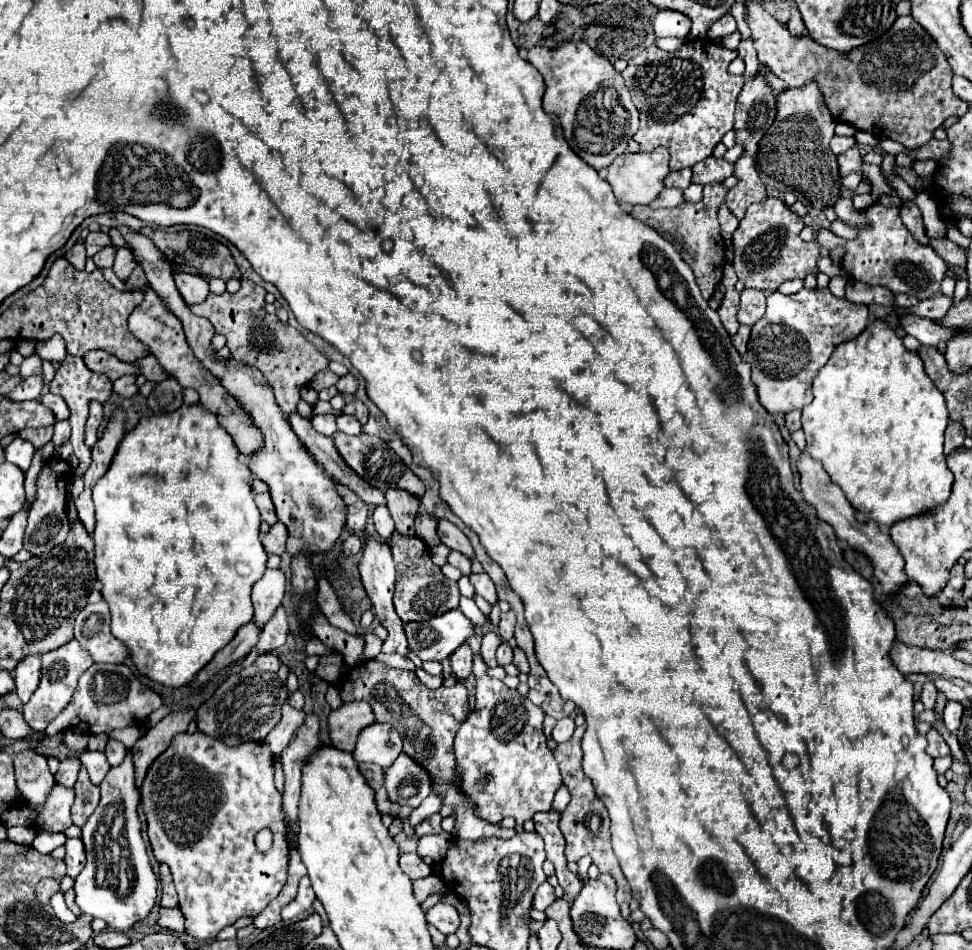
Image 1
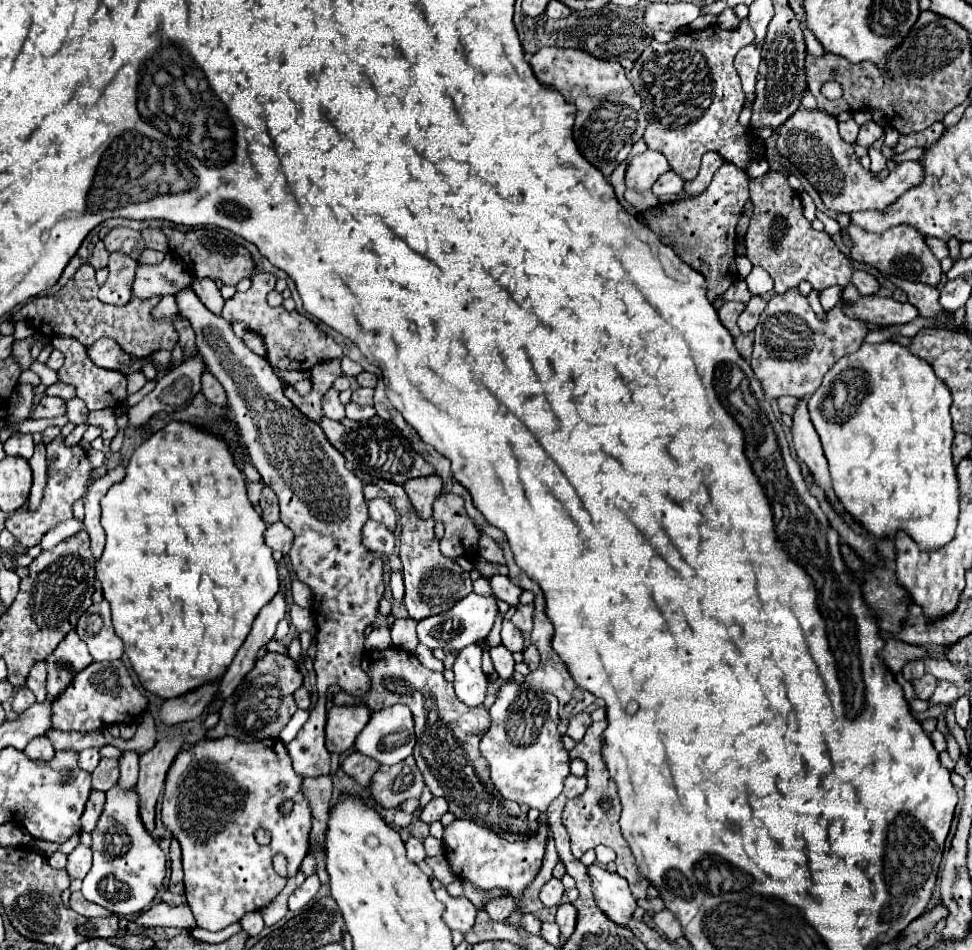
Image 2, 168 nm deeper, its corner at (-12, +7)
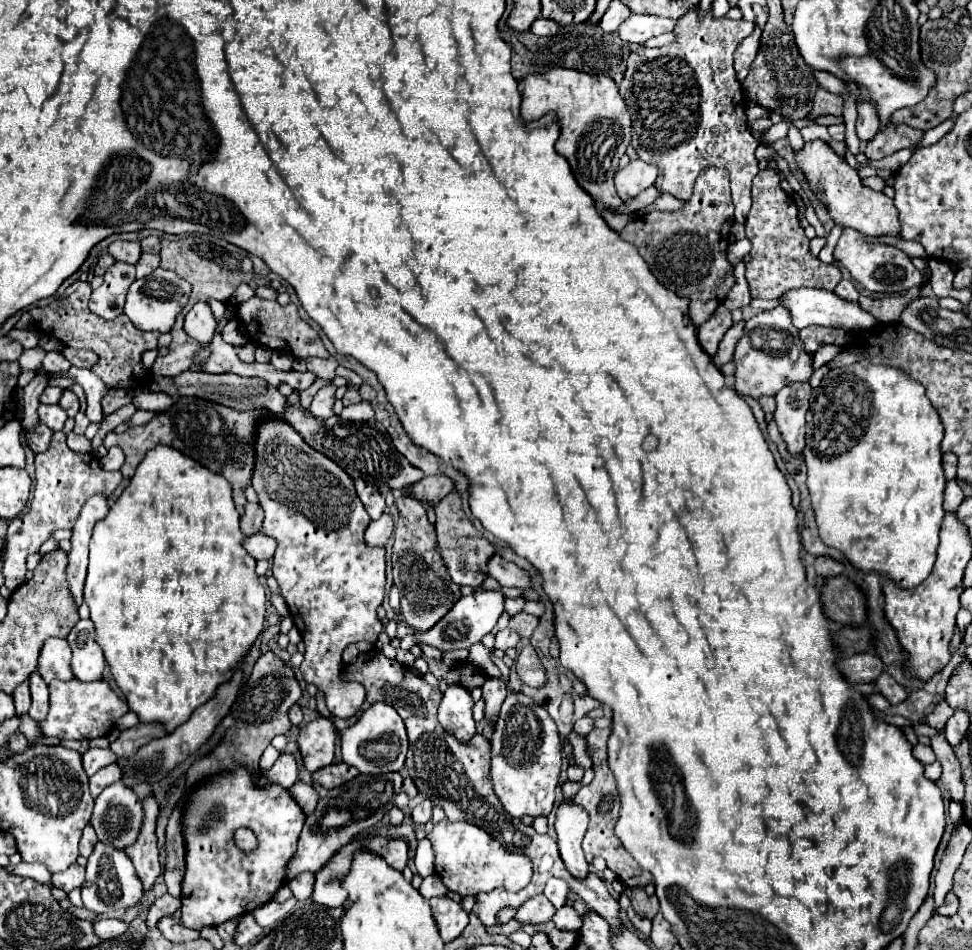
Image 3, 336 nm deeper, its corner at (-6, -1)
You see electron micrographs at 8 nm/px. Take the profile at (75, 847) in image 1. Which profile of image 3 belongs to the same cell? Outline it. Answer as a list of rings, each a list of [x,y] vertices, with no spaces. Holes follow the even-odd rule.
[[[73,863],[69,869],[61,871],[61,873],[55,873],[51,883],[59,889],[63,889],[65,893],[69,893],[71,889],[75,887],[81,887],[85,881],[85,867],[81,867],[79,863]]]

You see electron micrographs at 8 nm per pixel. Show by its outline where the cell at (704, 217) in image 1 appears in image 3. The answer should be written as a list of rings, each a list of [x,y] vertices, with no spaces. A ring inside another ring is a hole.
[[[705,169],[697,177],[693,197],[677,211],[653,211],[637,217],[619,233],[623,241],[637,247],[647,261],[651,273],[669,291],[689,299],[689,317],[693,325],[705,323],[723,303],[735,285],[733,265],[727,261],[727,237],[733,227],[733,201],[729,189],[729,173],[725,169]]]

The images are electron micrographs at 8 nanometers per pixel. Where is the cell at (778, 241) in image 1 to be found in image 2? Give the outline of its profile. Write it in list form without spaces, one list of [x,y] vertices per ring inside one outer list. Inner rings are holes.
[[[769,171],[763,177],[751,179],[749,189],[755,211],[745,235],[747,257],[753,265],[763,267],[771,275],[777,293],[785,293],[787,289],[797,287],[801,281],[809,281],[817,291],[823,291],[831,285],[845,287],[851,283],[855,273],[851,259],[839,251],[827,233],[811,227],[811,221],[807,221],[803,215],[799,193],[789,187],[789,181],[783,173]]]

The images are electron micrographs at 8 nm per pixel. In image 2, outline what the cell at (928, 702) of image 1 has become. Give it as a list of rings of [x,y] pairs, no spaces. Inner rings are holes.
[[[923,675],[919,681],[913,681],[913,685],[915,685],[915,693],[919,695],[919,699],[929,701],[937,687],[937,679],[933,675]]]

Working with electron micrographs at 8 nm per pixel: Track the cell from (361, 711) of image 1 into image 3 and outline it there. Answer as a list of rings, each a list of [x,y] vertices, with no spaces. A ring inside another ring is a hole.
[[[317,717],[311,723],[303,725],[297,735],[297,747],[303,755],[303,767],[309,773],[315,773],[317,769],[331,765],[335,741],[337,731],[329,719]]]

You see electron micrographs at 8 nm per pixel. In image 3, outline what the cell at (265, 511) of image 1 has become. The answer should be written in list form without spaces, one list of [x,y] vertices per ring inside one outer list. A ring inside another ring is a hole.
[[[247,503],[245,505],[245,513],[241,517],[241,533],[245,535],[253,535],[261,529],[263,523],[263,509],[259,503]]]

